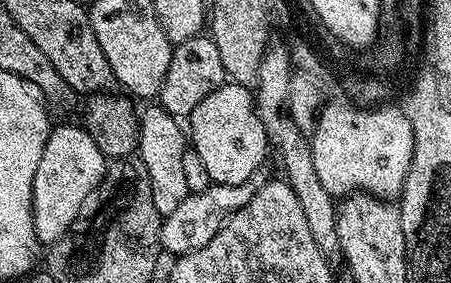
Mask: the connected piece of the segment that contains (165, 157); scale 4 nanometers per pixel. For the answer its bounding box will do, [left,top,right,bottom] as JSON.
[136,102,191,217]

